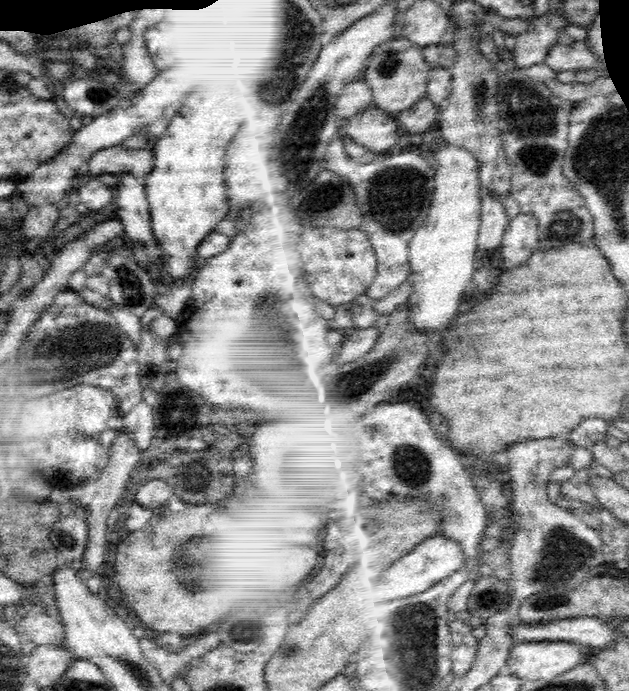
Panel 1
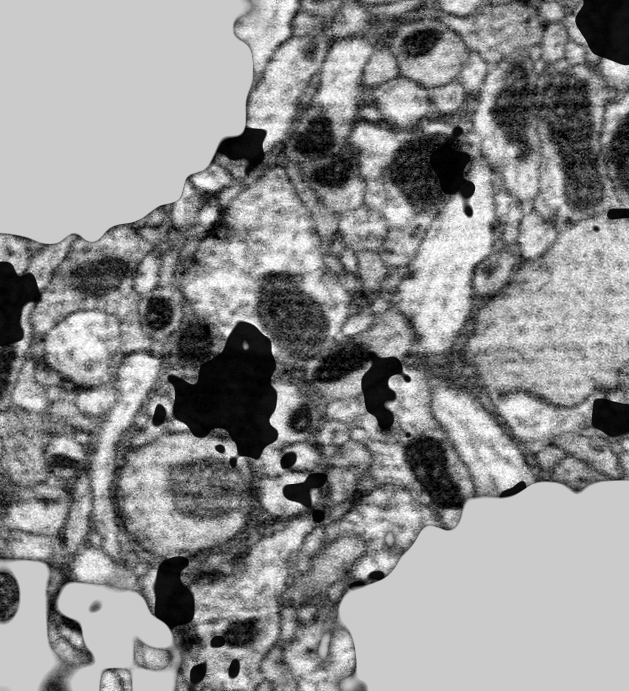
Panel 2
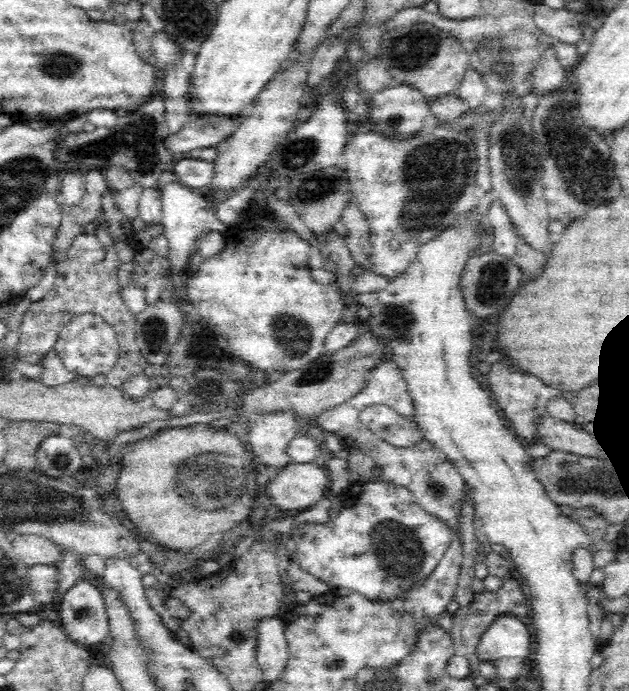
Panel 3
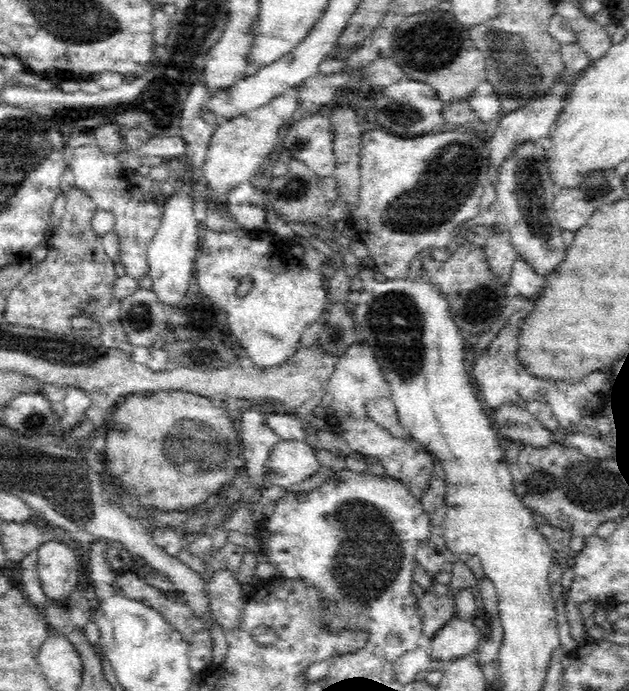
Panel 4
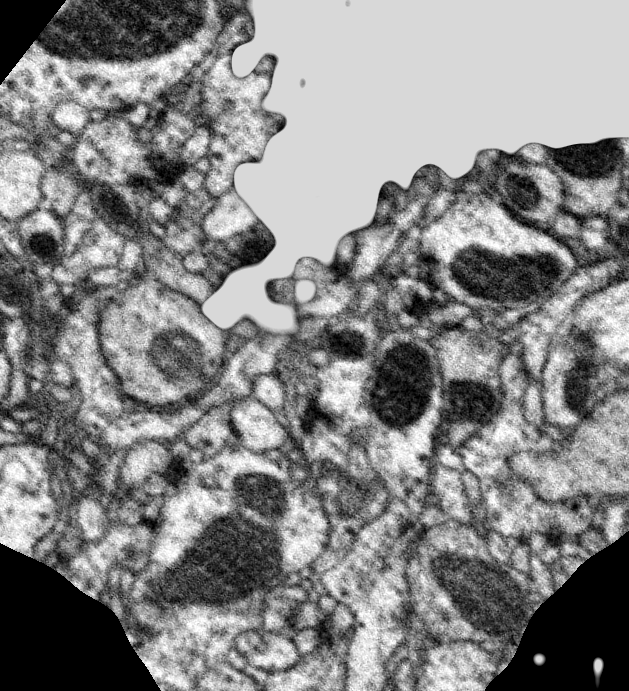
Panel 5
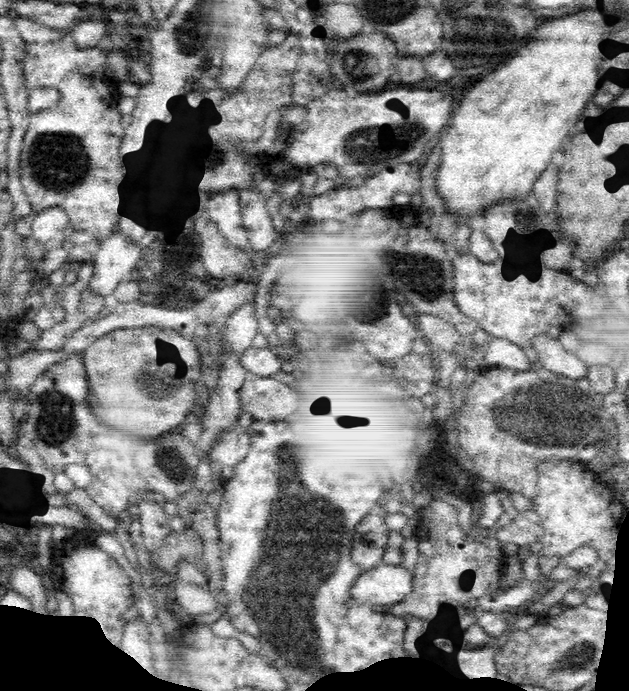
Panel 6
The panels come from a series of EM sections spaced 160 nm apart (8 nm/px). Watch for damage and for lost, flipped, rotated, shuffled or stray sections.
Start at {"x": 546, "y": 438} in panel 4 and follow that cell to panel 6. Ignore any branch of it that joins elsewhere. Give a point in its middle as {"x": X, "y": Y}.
{"x": 437, "y": 333}

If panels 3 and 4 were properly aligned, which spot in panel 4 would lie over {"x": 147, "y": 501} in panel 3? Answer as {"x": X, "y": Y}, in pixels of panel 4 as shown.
{"x": 127, "y": 468}

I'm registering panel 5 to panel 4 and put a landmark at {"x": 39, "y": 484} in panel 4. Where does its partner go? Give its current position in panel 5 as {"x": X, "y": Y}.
{"x": 22, "y": 305}

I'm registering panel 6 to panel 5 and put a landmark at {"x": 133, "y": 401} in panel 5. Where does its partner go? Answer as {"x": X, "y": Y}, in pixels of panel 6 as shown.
{"x": 145, "y": 447}

